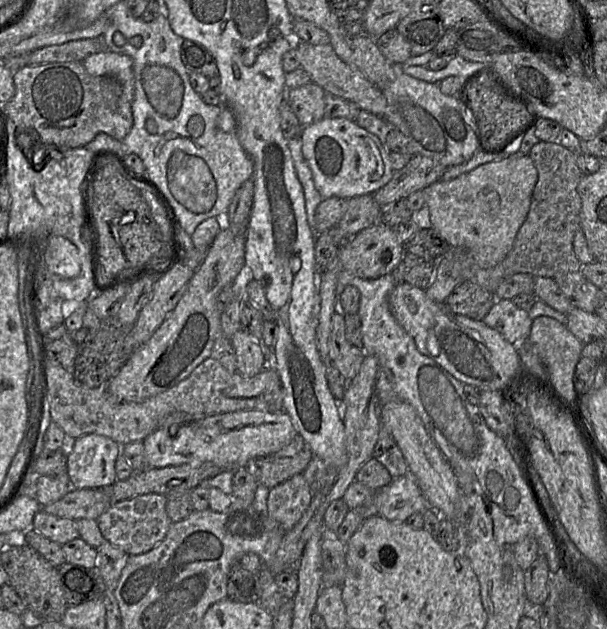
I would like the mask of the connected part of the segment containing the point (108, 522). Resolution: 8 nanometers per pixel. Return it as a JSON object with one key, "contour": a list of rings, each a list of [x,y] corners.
{"contour":[[[149,493],[112,504],[97,519],[103,537],[128,555],[140,555],[156,547],[166,536],[171,520],[166,512],[167,496]]]}

